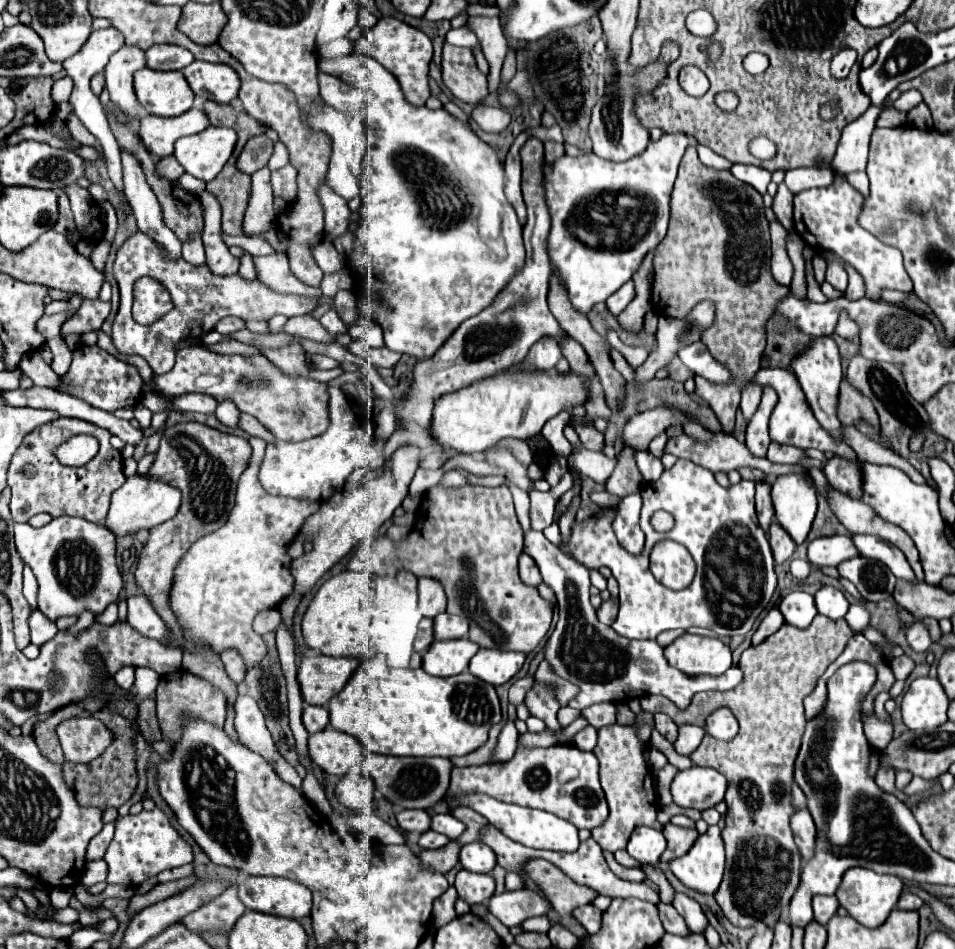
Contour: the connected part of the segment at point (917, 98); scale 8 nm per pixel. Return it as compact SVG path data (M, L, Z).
M912 88L912 90L900 94L900 98L894 102L894 108L900 112L908 112L912 106L918 106L920 102L922 102L922 94Z

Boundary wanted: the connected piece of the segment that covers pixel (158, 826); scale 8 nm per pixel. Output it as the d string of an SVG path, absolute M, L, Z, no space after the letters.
M155 807L152 811L142 810L139 814L128 814L116 820L116 834L104 854L104 860L108 864L106 882L136 888L140 882L160 874L162 870L192 862L192 848L170 826L166 815Z

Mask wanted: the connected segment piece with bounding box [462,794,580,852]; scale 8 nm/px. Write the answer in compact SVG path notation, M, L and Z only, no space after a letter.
M470 794L462 802L470 808L474 808L478 814L482 814L494 828L498 828L504 836L508 836L514 842L520 842L530 848L544 848L544 850L558 850L558 852L576 852L578 850L578 844L580 844L578 830L574 828L574 824L570 824L554 814L548 814L544 810L516 806L516 804L506 804L506 802L494 800L484 794Z

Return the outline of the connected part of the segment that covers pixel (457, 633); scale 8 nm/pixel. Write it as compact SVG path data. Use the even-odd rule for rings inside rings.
M442 612L434 618L434 640L464 638L468 634L468 622L460 616L450 616Z

